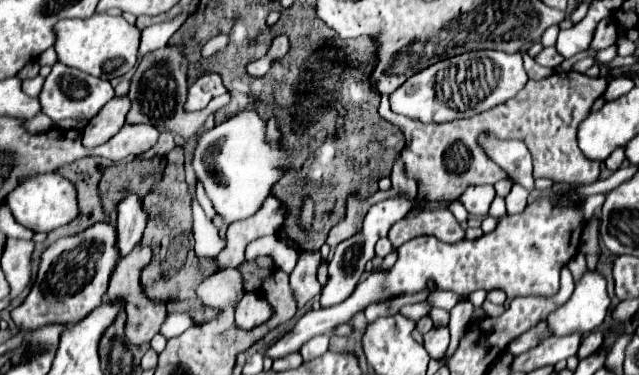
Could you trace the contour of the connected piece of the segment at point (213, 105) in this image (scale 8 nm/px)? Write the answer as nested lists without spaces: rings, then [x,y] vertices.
[[[166,45],[158,51],[144,55],[136,67],[136,73],[132,77],[132,85],[128,91],[128,97],[132,101],[132,109],[126,117],[126,123],[148,123],[160,131],[172,131],[172,133],[178,133],[186,139],[196,137],[198,131],[202,129],[206,117],[215,114],[221,107],[228,104],[228,93],[212,99],[206,109],[186,111],[184,109],[186,93],[188,93],[186,69],[188,69],[188,61],[182,55],[180,45]]]

